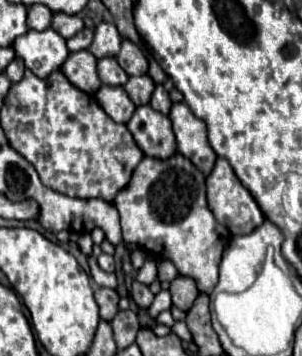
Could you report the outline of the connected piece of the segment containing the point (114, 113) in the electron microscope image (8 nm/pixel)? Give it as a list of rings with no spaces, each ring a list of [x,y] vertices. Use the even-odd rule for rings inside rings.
[[[102,86],[96,92],[96,100],[104,108],[104,112],[114,122],[120,122],[120,124],[126,124],[136,110],[134,102],[128,98],[128,94],[124,92],[122,86]]]

